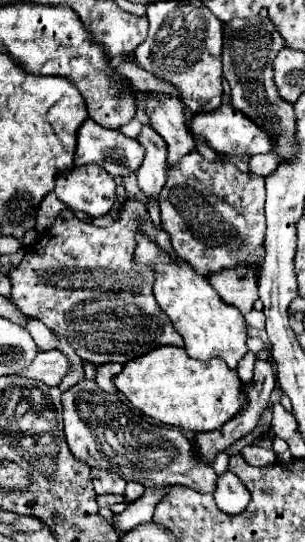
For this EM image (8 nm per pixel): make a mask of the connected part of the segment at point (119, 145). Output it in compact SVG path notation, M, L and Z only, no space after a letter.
M86 118L78 128L78 146L74 154L74 164L90 164L90 162L106 168L110 176L120 176L120 164L128 172L134 172L138 164L142 164L142 148L138 148L138 142L134 138L126 138L124 134L120 134L120 130L110 132L106 128L98 128L94 120Z

